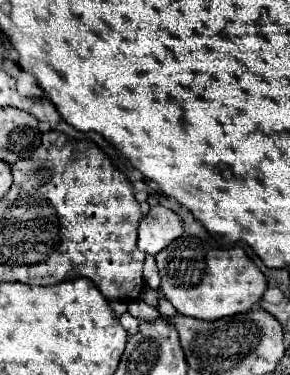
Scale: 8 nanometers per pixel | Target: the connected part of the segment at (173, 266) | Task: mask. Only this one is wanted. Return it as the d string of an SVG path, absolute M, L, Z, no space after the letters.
M181 237L157 253L157 267L161 275L161 291L165 299L187 317L195 319L221 319L249 311L261 301L267 281L257 265L247 257L241 247L207 249L199 239Z

